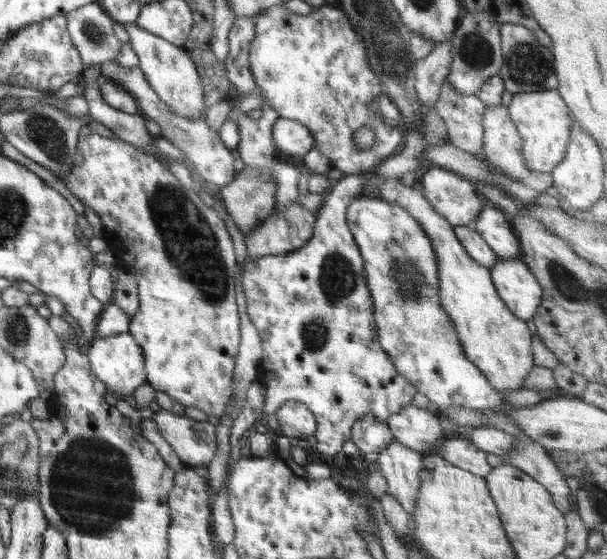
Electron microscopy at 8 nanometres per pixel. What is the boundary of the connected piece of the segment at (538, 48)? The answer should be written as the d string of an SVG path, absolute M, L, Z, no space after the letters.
M504 20L500 26L500 35L503 63L498 75L503 80L506 91L519 94L558 89L552 51L548 48L544 49L528 29L506 23Z

